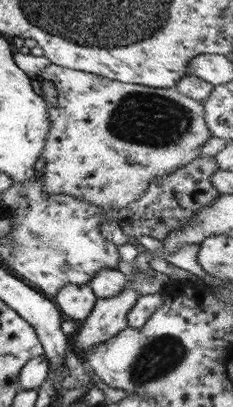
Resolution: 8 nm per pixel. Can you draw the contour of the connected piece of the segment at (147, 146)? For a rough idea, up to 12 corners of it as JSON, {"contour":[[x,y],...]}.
{"contour":[[49,64],[44,194],[124,209],[199,156],[201,101]]}

